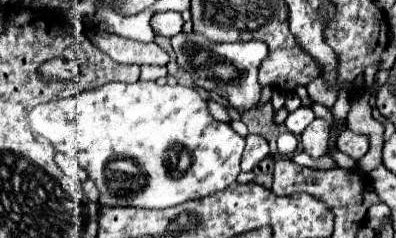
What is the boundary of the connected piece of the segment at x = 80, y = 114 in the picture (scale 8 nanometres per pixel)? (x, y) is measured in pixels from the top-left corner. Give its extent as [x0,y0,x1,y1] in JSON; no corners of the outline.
[26,81,244,207]

